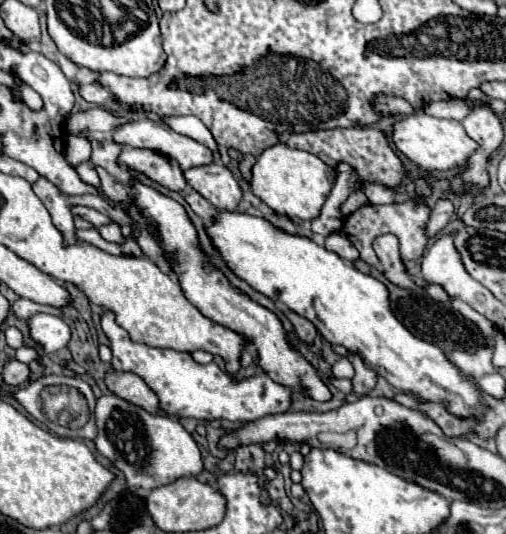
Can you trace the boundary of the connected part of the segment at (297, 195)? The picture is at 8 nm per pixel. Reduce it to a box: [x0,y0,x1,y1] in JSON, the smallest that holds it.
[252,144,336,222]

